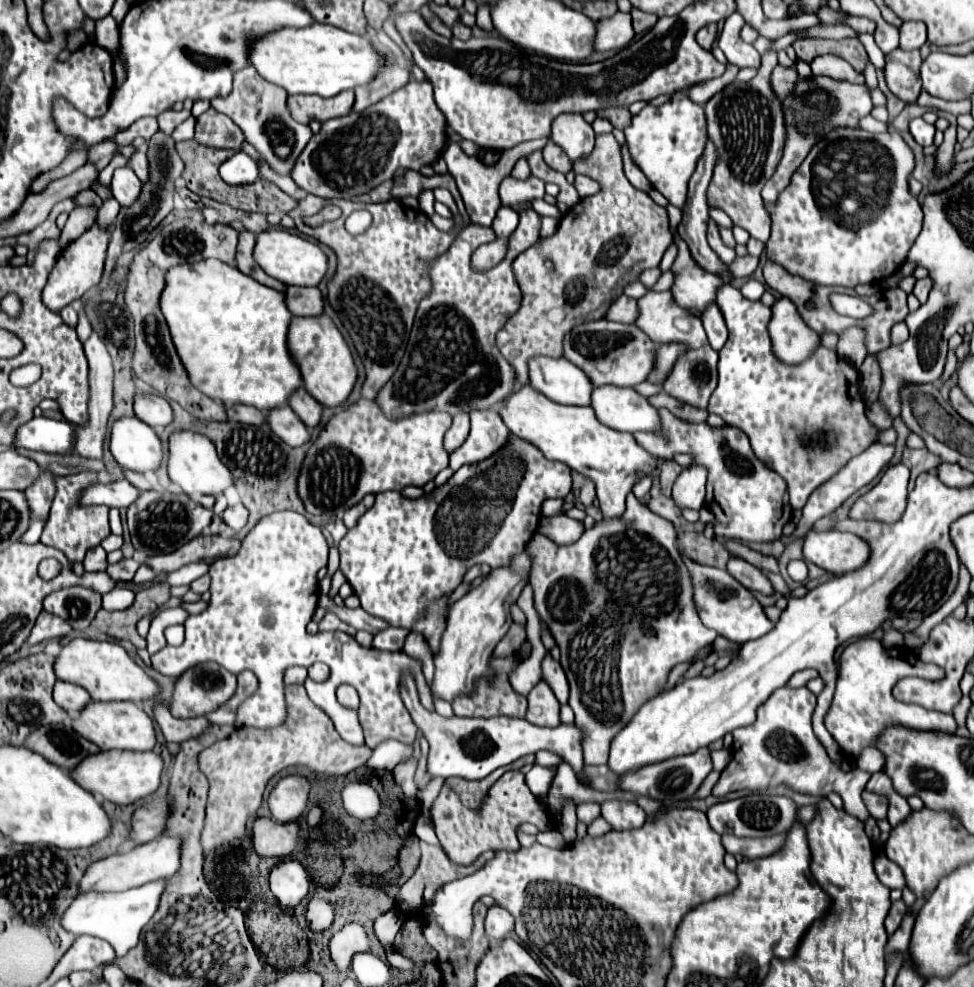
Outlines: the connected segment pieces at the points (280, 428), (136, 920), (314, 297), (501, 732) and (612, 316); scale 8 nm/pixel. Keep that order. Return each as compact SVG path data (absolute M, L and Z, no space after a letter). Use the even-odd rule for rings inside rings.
M282 405L282 409L274 409L274 413L268 415L268 425L290 447L302 447L304 443L310 441L310 433L306 425L298 419L298 415L288 405Z
M156 879L136 889L118 891L118 893L92 893L92 891L82 893L82 897L78 897L64 913L62 925L74 935L92 935L108 941L116 951L116 958L120 958L126 951L136 947L140 931L156 913L166 885L168 879Z
M288 287L286 303L296 317L318 317L324 313L324 301L318 287Z
M410 671L402 673L400 681L400 695L410 711L414 723L418 729L422 729L424 737L430 743L430 753L428 753L428 773L430 777L462 777L462 779L484 779L490 775L494 769L510 765L518 757L524 757L528 753L538 753L542 749L558 753L576 773L578 781L588 785L588 777L584 775L584 763L582 763L582 747L578 741L582 739L582 731L574 729L574 725L558 725L556 729L546 729L546 727L536 727L528 725L526 719L516 719L516 717L494 717L494 719L462 719L462 717L442 717L438 713L426 711L416 693L416 683Z
M618 297L614 305L610 305L610 313L606 315L610 321L620 321L620 323L634 323L638 319L638 301L632 297Z

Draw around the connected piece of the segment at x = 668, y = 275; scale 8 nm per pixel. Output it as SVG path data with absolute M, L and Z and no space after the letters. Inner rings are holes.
M666 271L666 273L660 275L658 283L656 283L652 289L654 289L654 291L666 291L666 289L670 289L670 287L674 285L674 279L676 279L676 273L674 273L674 271Z

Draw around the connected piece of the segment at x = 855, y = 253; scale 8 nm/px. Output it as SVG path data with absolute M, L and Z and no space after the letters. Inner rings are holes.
M834 129L814 145L806 163L778 197L778 205L766 203L772 217L772 235L766 243L768 257L786 265L790 273L822 285L856 287L896 273L922 229L922 207L908 191L912 169L914 155L898 133L874 135L864 129Z

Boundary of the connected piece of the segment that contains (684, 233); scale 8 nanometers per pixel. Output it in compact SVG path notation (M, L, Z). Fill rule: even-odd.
M708 139L706 149L704 149L704 153L702 153L698 165L696 165L696 171L694 171L694 175L692 175L692 179L690 179L690 185L688 185L688 201L686 201L684 209L682 209L682 211L684 211L684 217L682 217L682 223L678 225L678 233L680 233L680 237L688 243L694 261L696 261L698 265L702 265L702 269L706 269L706 271L710 271L710 273L714 271L714 273L726 277L726 283L730 283L730 275L726 273L726 265L724 265L722 261L718 261L718 257L712 253L712 249L710 249L710 245L708 245L708 241L706 241L706 229L708 229L708 219L710 219L710 217L708 217L706 193L708 193L708 185L710 185L710 181L712 181L712 173L714 173L716 159L718 159L716 145Z

